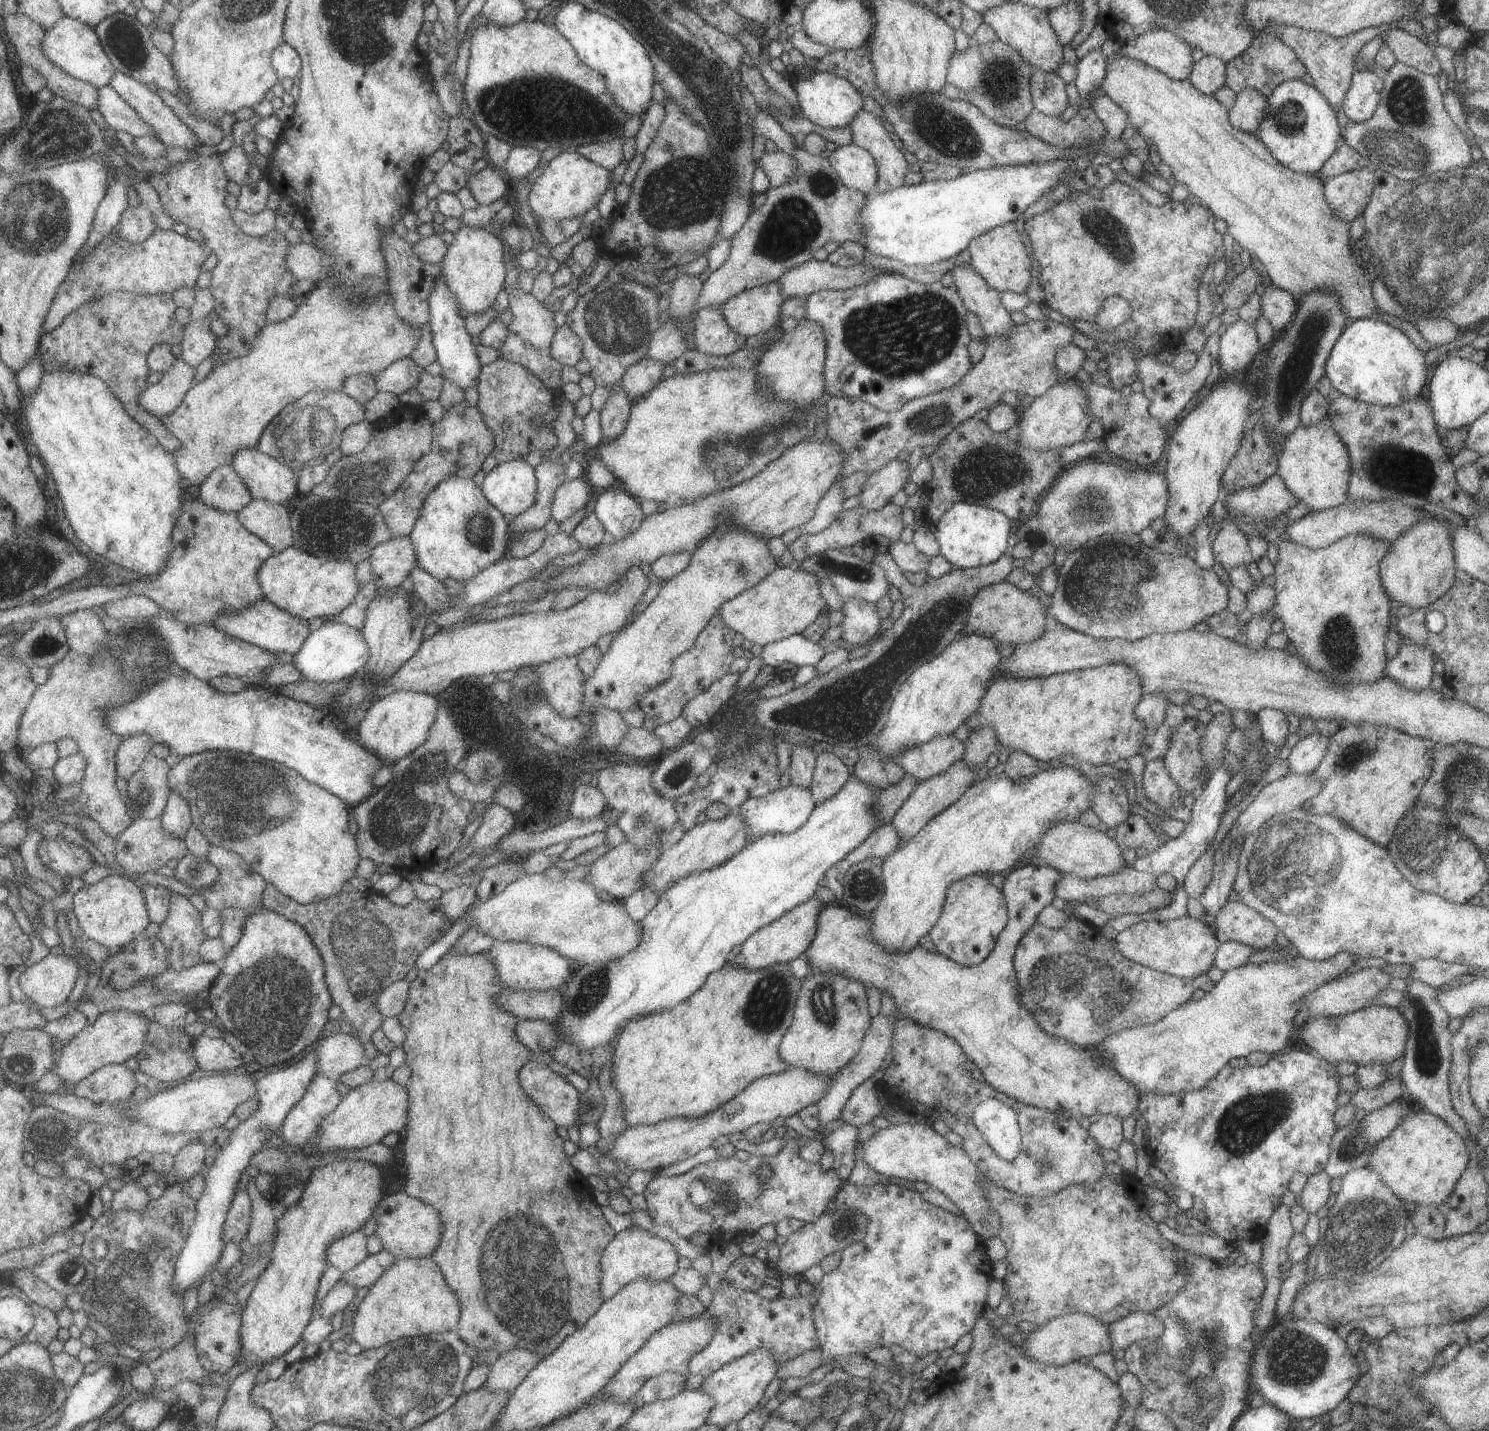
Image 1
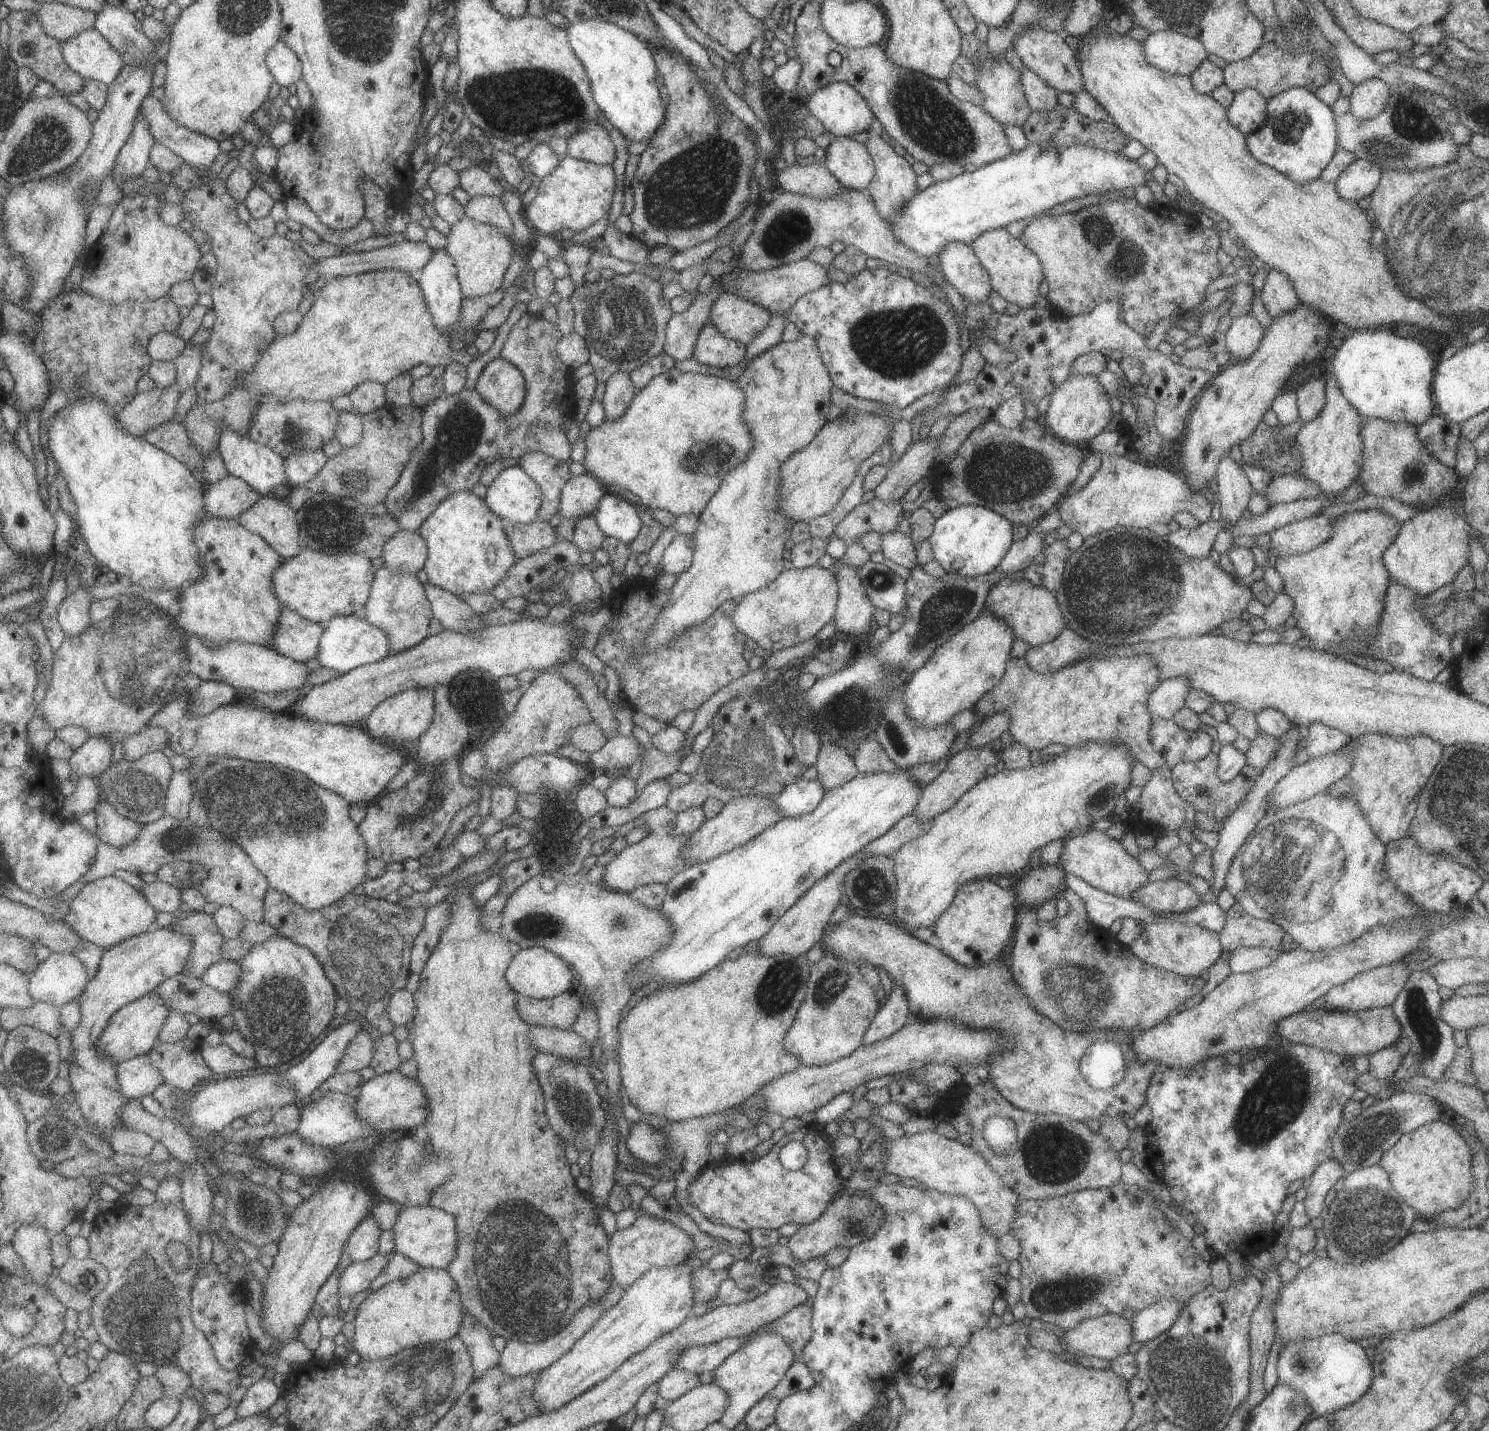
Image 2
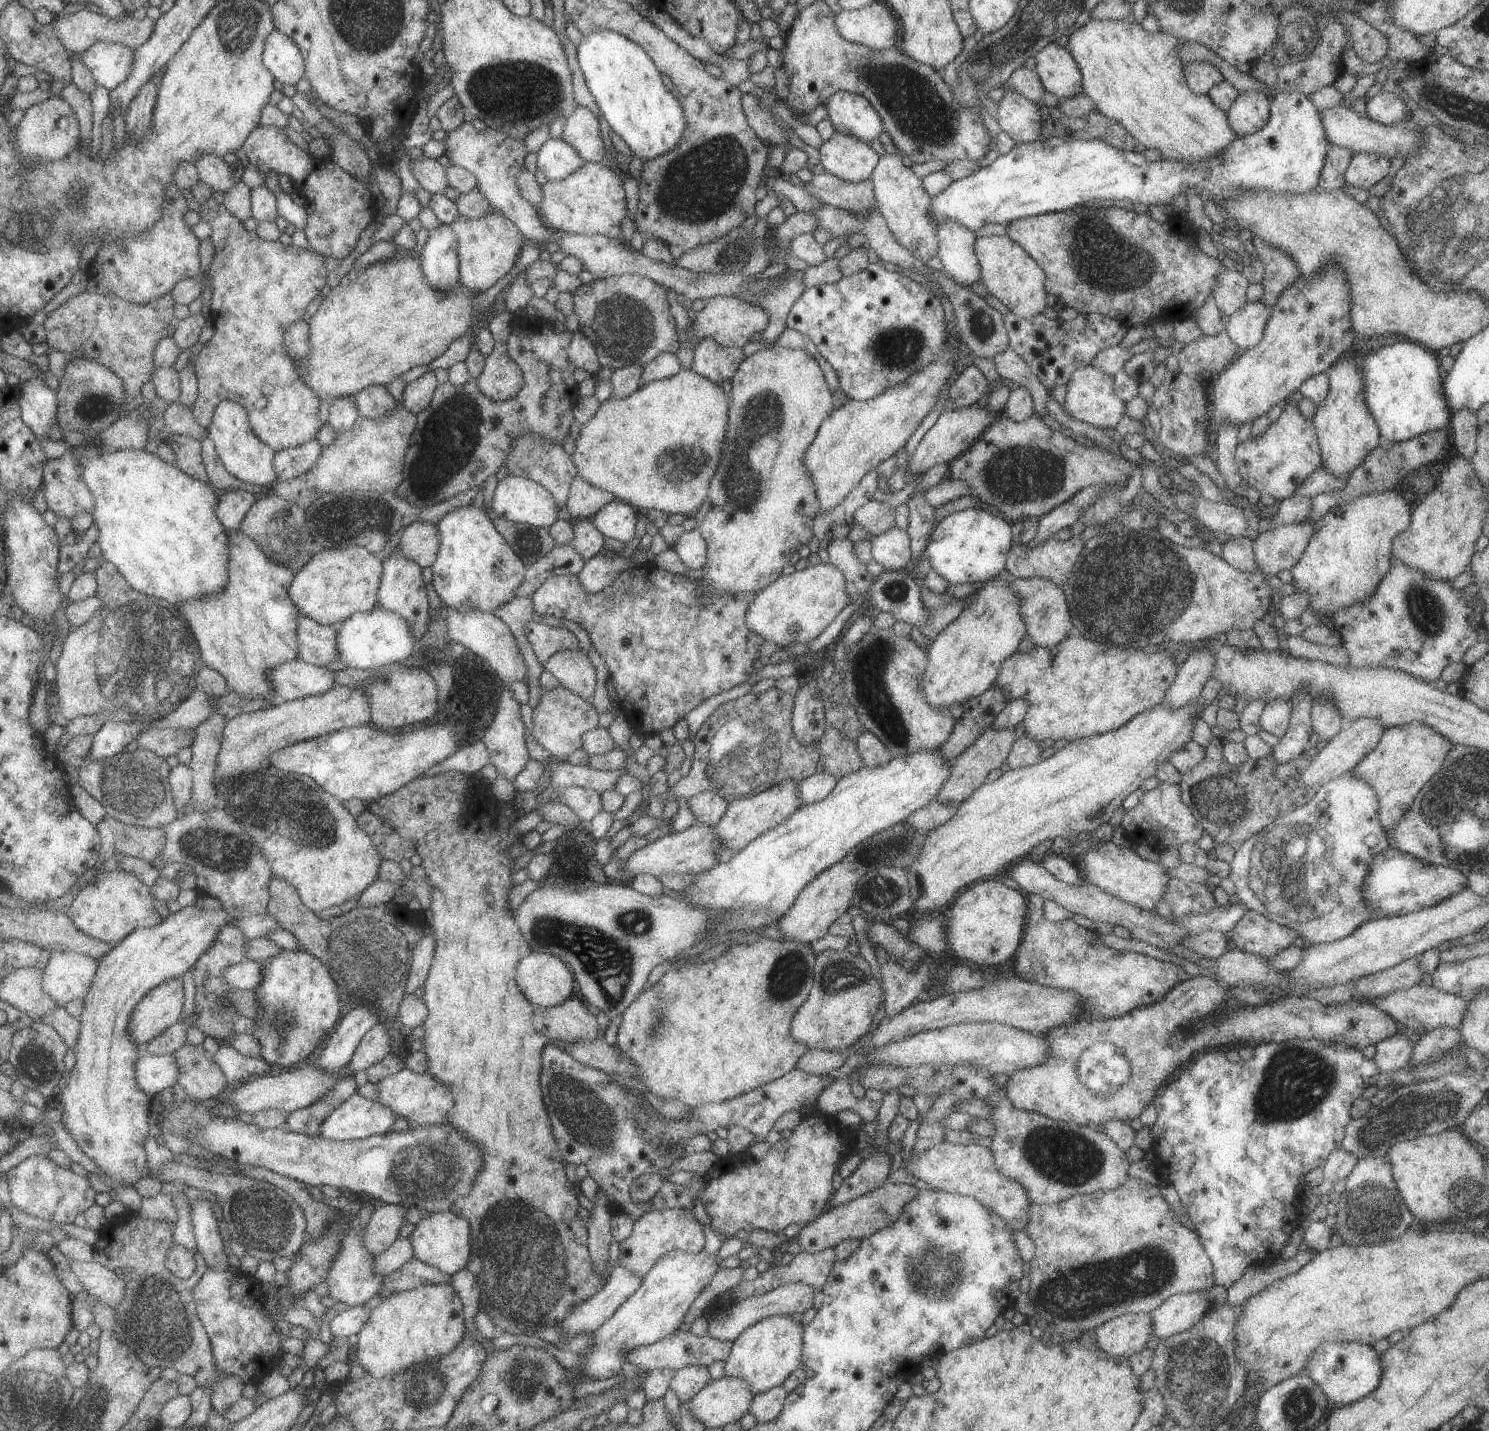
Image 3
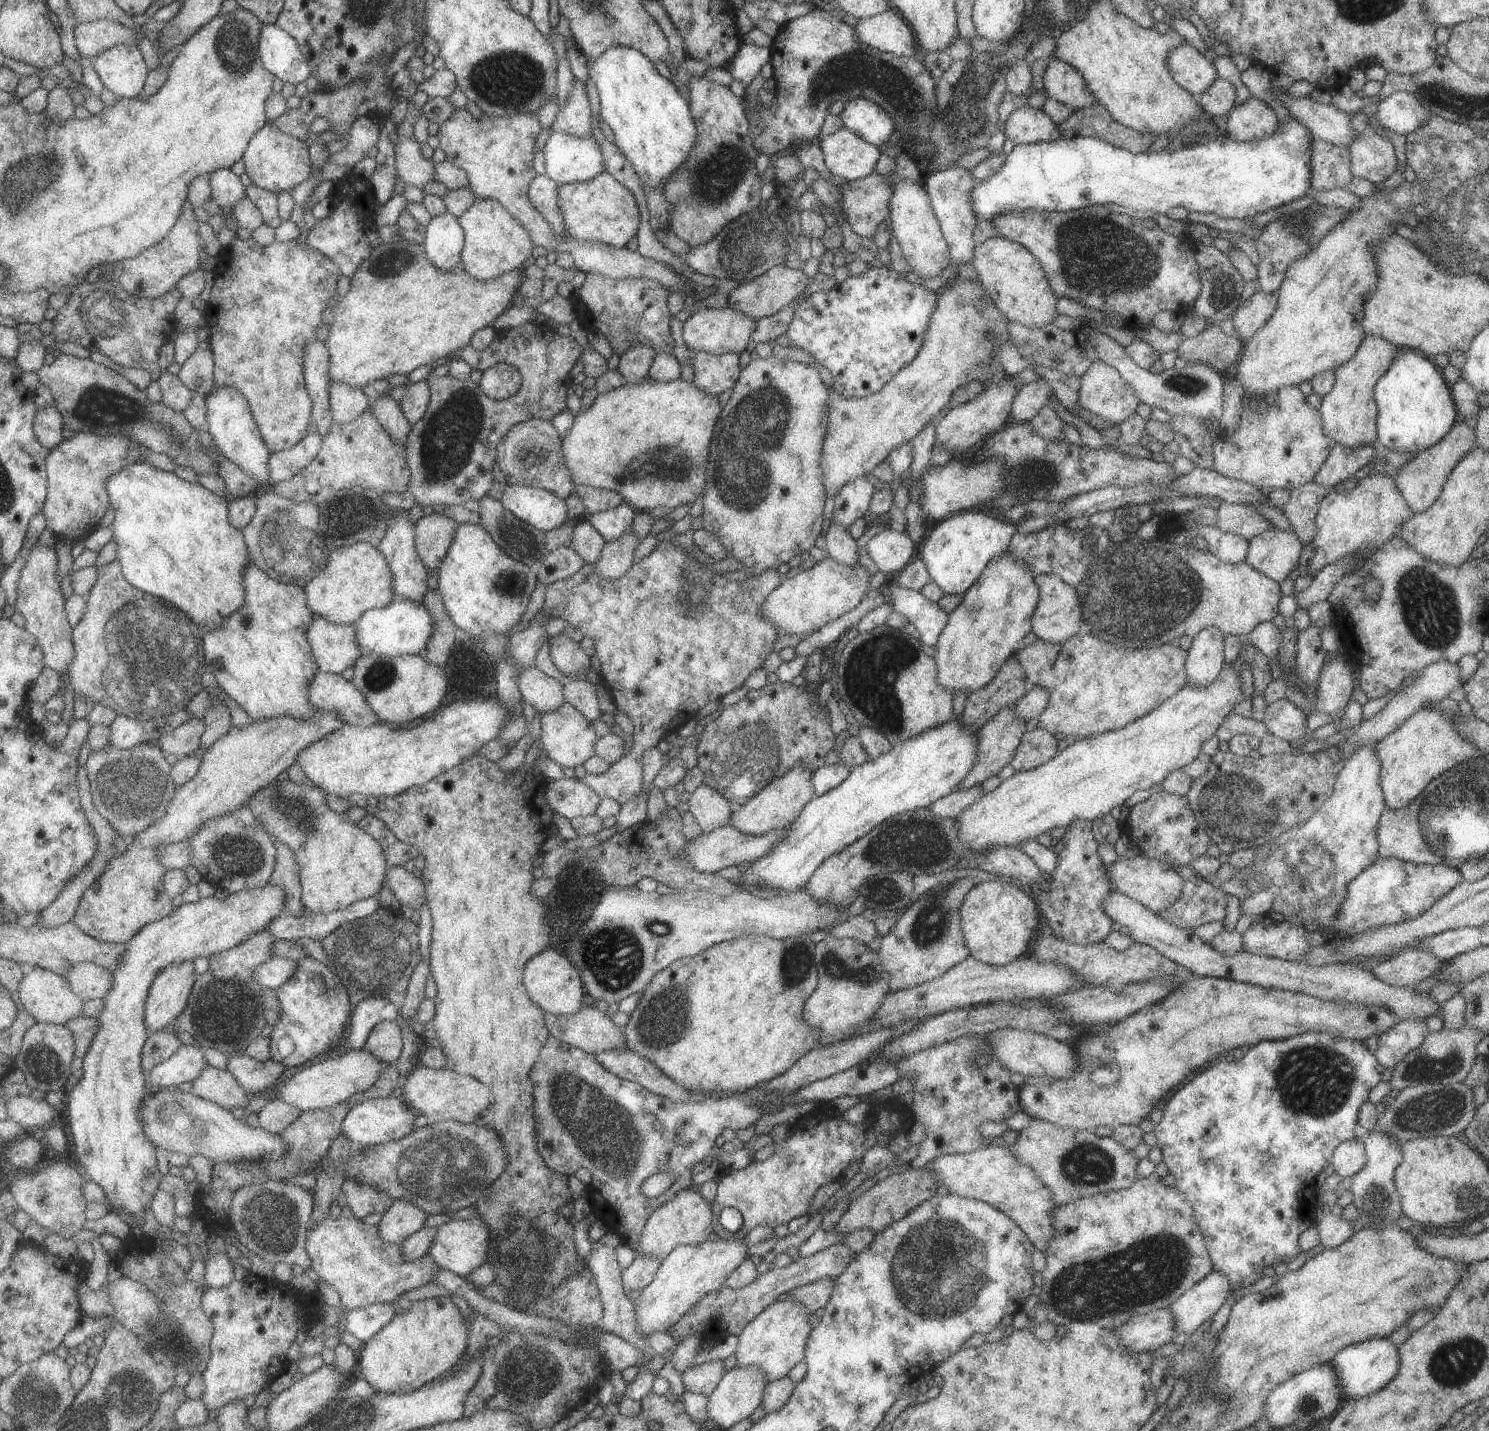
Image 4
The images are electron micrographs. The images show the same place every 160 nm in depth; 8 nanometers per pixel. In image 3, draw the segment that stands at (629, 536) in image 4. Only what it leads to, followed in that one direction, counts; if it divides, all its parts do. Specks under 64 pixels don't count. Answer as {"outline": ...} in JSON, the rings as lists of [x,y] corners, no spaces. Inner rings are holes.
{"outline":[[[602,551],[593,559],[585,561],[577,575],[588,592],[597,593],[608,588],[623,570],[632,566],[631,560],[624,557],[623,552],[614,551],[614,556],[610,558],[605,551]]]}

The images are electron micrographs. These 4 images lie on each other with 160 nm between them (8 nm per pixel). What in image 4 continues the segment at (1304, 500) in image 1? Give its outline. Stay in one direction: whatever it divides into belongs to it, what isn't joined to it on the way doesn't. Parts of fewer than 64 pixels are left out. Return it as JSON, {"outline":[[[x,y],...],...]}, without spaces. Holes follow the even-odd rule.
{"outline":[[[1365,335],[1354,358],[1334,370],[1334,386],[1323,396],[1319,411],[1323,431],[1333,438],[1335,444],[1345,446],[1345,449],[1355,449],[1362,445],[1374,444],[1378,440],[1379,408],[1375,399],[1375,386],[1389,369],[1400,349],[1381,336]]]}

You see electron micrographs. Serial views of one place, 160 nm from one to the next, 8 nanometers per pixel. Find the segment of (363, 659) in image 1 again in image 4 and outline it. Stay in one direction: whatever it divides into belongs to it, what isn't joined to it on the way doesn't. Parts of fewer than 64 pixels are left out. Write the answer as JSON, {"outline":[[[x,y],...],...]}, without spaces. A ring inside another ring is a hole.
{"outline":[[[395,599],[388,606],[367,610],[356,624],[355,641],[361,648],[362,655],[376,653],[381,657],[397,657],[424,655],[435,620],[424,602]]]}

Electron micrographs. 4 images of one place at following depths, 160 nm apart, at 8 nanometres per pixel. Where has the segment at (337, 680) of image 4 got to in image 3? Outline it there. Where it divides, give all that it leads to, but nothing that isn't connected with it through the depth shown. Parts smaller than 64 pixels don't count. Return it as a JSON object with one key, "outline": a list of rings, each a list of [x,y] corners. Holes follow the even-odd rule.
{"outline":[[[300,659],[277,666],[270,673],[270,678],[283,702],[321,695],[340,685],[335,671]]]}

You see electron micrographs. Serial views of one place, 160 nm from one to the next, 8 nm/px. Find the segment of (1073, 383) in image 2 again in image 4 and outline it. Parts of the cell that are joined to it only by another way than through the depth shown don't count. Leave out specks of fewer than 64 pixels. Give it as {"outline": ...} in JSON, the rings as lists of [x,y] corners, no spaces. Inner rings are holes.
{"outline":[[[1100,360],[1081,376],[1079,386],[1079,405],[1111,424],[1118,425],[1132,416],[1141,402],[1122,375]]]}

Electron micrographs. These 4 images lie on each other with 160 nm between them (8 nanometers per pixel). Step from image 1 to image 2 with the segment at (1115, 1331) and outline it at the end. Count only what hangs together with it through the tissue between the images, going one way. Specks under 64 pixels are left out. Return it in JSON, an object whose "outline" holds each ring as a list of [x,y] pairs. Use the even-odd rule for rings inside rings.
{"outline":[[[1166,1299],[1141,1310],[1130,1320],[1134,1342],[1145,1343],[1170,1330],[1180,1316],[1181,1310],[1185,1308],[1185,1304]]]}

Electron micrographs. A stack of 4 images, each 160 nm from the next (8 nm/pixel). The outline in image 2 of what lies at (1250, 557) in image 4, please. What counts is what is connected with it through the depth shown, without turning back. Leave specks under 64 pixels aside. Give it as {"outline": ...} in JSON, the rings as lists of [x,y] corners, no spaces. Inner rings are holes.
{"outline":[[[1326,515],[1308,517],[1280,527],[1270,533],[1270,557],[1302,554],[1326,542],[1332,536],[1333,528]]]}

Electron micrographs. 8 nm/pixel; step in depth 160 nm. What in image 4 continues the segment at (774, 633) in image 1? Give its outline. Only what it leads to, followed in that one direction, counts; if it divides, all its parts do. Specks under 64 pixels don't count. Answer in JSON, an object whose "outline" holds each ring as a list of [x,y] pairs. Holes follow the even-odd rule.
{"outline":[[[830,556],[817,557],[817,563],[793,578],[783,579],[763,604],[763,613],[773,622],[779,636],[796,634],[803,638],[856,608],[872,595],[870,578],[873,575],[859,562],[855,566],[839,563]]]}

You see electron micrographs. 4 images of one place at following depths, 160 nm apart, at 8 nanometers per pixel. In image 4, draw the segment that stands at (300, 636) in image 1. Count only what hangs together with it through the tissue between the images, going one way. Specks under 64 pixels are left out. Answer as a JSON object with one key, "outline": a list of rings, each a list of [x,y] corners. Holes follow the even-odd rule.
{"outline":[[[317,615],[308,627],[308,642],[311,642],[319,670],[341,675],[348,666],[362,656],[355,641],[357,624],[336,624]]]}

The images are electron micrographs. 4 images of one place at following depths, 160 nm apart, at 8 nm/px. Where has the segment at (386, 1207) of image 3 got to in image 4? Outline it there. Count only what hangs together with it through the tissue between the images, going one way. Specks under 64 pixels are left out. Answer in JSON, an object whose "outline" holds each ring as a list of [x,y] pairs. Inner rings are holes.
{"outline":[[[395,1200],[379,1222],[379,1233],[387,1243],[403,1243],[418,1232],[426,1222],[428,1214],[412,1203]]]}

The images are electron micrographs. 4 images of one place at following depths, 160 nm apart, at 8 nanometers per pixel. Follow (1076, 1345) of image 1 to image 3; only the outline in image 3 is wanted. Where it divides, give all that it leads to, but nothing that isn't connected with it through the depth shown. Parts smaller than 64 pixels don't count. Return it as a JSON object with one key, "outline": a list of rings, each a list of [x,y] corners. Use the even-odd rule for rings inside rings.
{"outline":[[[1150,1313],[1122,1315],[1096,1327],[1097,1345],[1114,1358],[1129,1358],[1144,1350],[1153,1336]]]}

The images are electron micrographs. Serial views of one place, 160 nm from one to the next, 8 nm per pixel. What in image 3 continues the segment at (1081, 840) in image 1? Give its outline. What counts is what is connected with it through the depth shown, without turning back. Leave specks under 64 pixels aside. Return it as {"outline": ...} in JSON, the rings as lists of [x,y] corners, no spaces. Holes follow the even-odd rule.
{"outline":[[[1106,841],[1106,843],[1095,846],[1092,850],[1086,852],[1086,854],[1080,855],[1079,858],[1080,861],[1082,861],[1082,864],[1084,864],[1083,869],[1080,866],[1080,870],[1082,870],[1082,875],[1086,882],[1090,882],[1093,885],[1100,887],[1102,890],[1120,897],[1124,902],[1129,902],[1130,904],[1149,911],[1156,912],[1157,904],[1165,895],[1165,891],[1169,885],[1169,880],[1171,879],[1169,872],[1161,863],[1146,860],[1140,857],[1136,852],[1132,851],[1132,849],[1118,846],[1112,843],[1112,841]]]}

